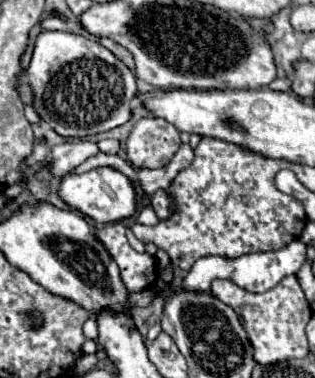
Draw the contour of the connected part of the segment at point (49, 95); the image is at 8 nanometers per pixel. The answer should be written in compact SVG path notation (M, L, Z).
M69 31L39 33L27 67L33 89L33 107L41 123L61 137L87 137L127 123L133 117L131 101L137 95L135 75L101 43Z

